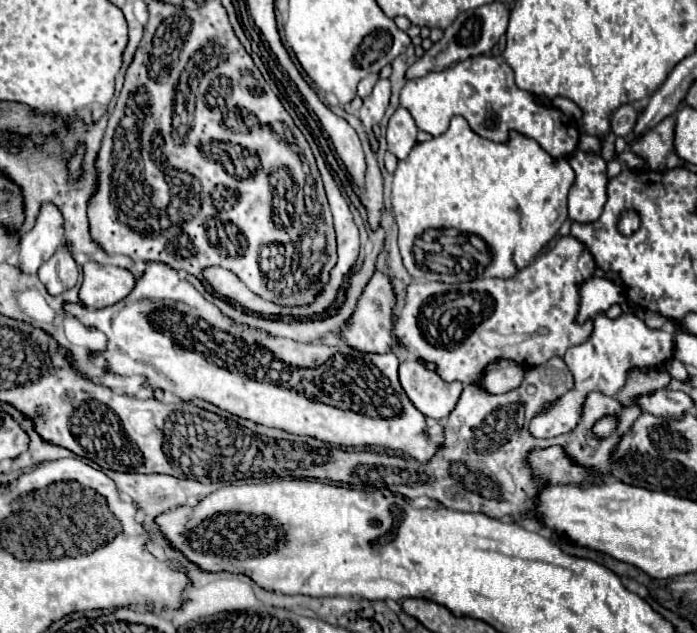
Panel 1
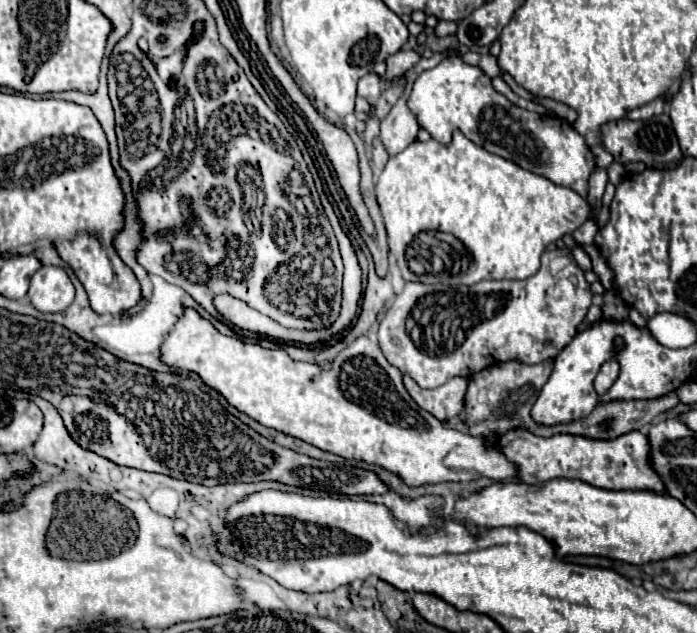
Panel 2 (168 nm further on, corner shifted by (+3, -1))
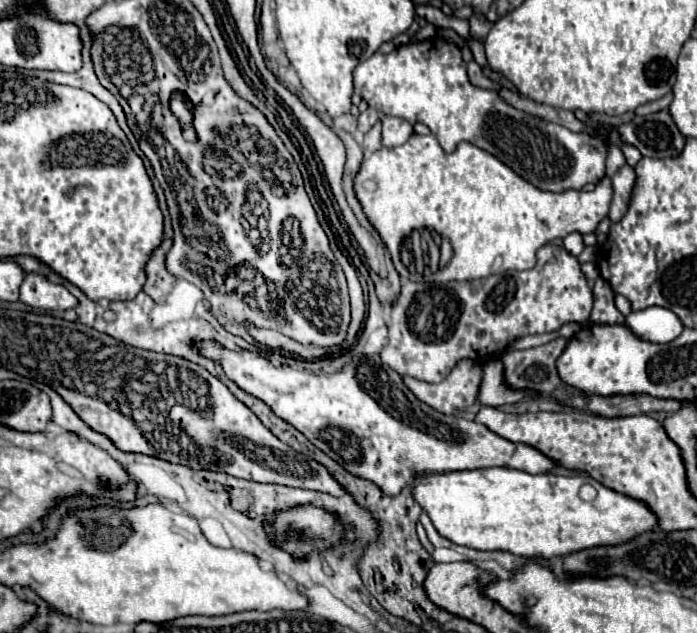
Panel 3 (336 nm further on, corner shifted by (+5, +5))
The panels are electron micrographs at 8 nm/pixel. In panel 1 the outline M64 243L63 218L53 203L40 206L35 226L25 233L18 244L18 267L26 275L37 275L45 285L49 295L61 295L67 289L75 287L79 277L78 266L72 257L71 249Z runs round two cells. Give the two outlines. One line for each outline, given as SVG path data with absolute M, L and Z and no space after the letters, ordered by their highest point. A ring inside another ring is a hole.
M53 203L40 206L35 226L18 244L18 267L26 275L35 275L41 265L64 243L63 218Z
M62 244L53 256L41 265L36 275L49 295L61 295L76 286L80 273L77 267L71 249Z

